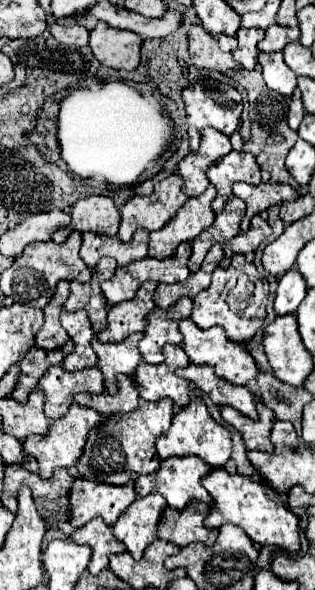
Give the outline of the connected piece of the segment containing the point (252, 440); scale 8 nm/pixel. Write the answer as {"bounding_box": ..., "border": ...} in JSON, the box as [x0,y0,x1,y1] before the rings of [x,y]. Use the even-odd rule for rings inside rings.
{"bounding_box":[221,402,275,452],"border":[[[257,402],[257,410],[259,410],[259,420],[251,420],[239,412],[235,412],[229,406],[221,408],[221,416],[225,422],[229,422],[231,426],[235,426],[243,440],[247,450],[261,450],[261,452],[273,452],[273,444],[269,440],[269,432],[273,428],[275,422],[275,414],[271,414],[271,410],[267,410],[267,406],[263,406],[263,402]]]}

